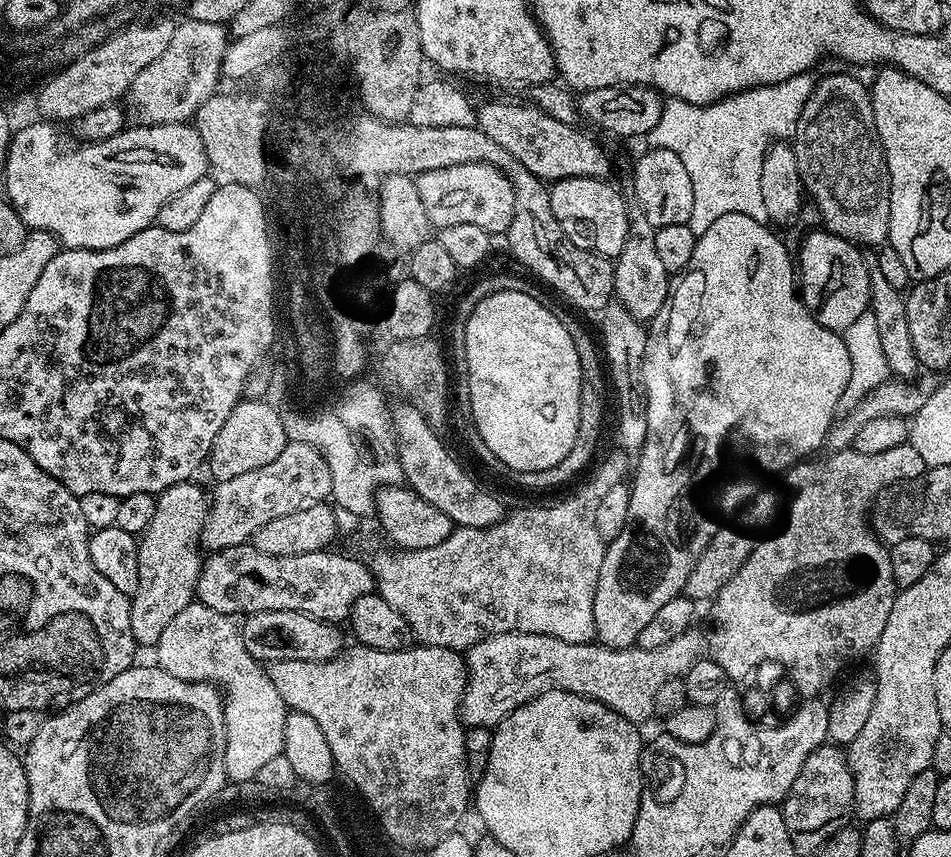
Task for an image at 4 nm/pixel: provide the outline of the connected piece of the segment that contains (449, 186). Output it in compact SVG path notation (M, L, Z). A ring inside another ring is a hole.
M489 164L446 166L446 170L419 173L415 182L429 225L437 229L466 222L469 226L482 226L489 234L504 234L514 218L514 190L510 178Z

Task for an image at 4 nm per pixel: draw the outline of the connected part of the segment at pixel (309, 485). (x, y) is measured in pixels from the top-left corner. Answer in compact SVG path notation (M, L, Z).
M296 441L288 443L282 454L278 454L278 458L267 466L238 474L238 478L221 480L215 487L210 492L208 517L199 539L209 553L249 543L253 534L262 530L266 522L294 514L294 510L302 510L306 506L325 503L332 495L330 467L326 458L314 446Z

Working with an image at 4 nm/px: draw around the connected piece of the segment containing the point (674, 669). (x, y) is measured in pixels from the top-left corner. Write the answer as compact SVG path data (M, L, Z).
M696 626L689 628L686 634L678 634L678 638L674 638L674 642L666 642L666 646L658 646L655 650L642 650L635 646L630 648L605 648L604 645L599 642L571 644L570 642L562 642L562 638L543 636L542 634L526 634L525 632L507 632L506 634L494 634L490 638L482 638L482 642L471 644L466 650L468 685L464 687L464 697L460 703L460 718L468 728L495 729L496 725L502 722L502 718L506 718L514 710L518 710L518 706L530 702L538 694L546 694L546 690L566 690L570 694L578 694L579 696L590 698L591 700L601 700L606 706L610 706L612 710L618 714L622 714L631 724L637 726L643 725L643 720L653 719L654 694L658 694L658 689L662 687L662 682L681 679L686 674L686 670L690 670L690 666L694 666L694 662L698 662L705 655L706 636L703 631L700 633L698 628L699 627Z

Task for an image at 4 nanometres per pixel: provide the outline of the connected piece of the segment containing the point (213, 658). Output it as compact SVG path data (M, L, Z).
M193 602L177 614L162 630L162 638L154 646L155 663L166 674L174 674L174 678L183 680L202 680L206 684L215 684L222 689L224 706L224 765L228 780L233 785L244 786L244 783L255 781L258 770L270 758L281 755L284 750L284 731L289 709L282 702L282 694L274 690L274 682L270 682L265 665L255 660L246 650L244 637L237 621L226 614L218 614L218 610L210 610L210 606Z

